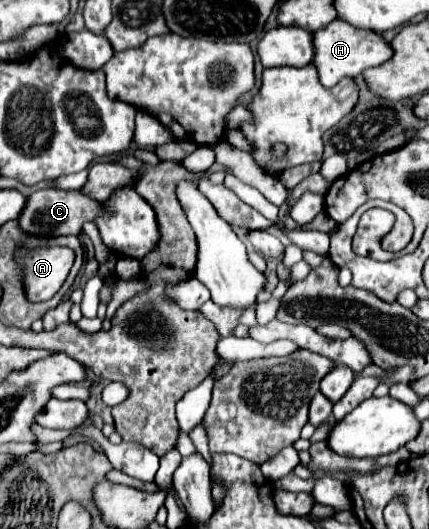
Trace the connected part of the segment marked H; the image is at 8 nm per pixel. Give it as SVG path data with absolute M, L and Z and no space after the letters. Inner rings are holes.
M333 20L329 26L315 32L315 58L313 64L319 70L321 84L333 88L345 76L359 76L363 70L383 64L393 56L391 44L379 32L367 32L363 28L351 28L345 20Z

